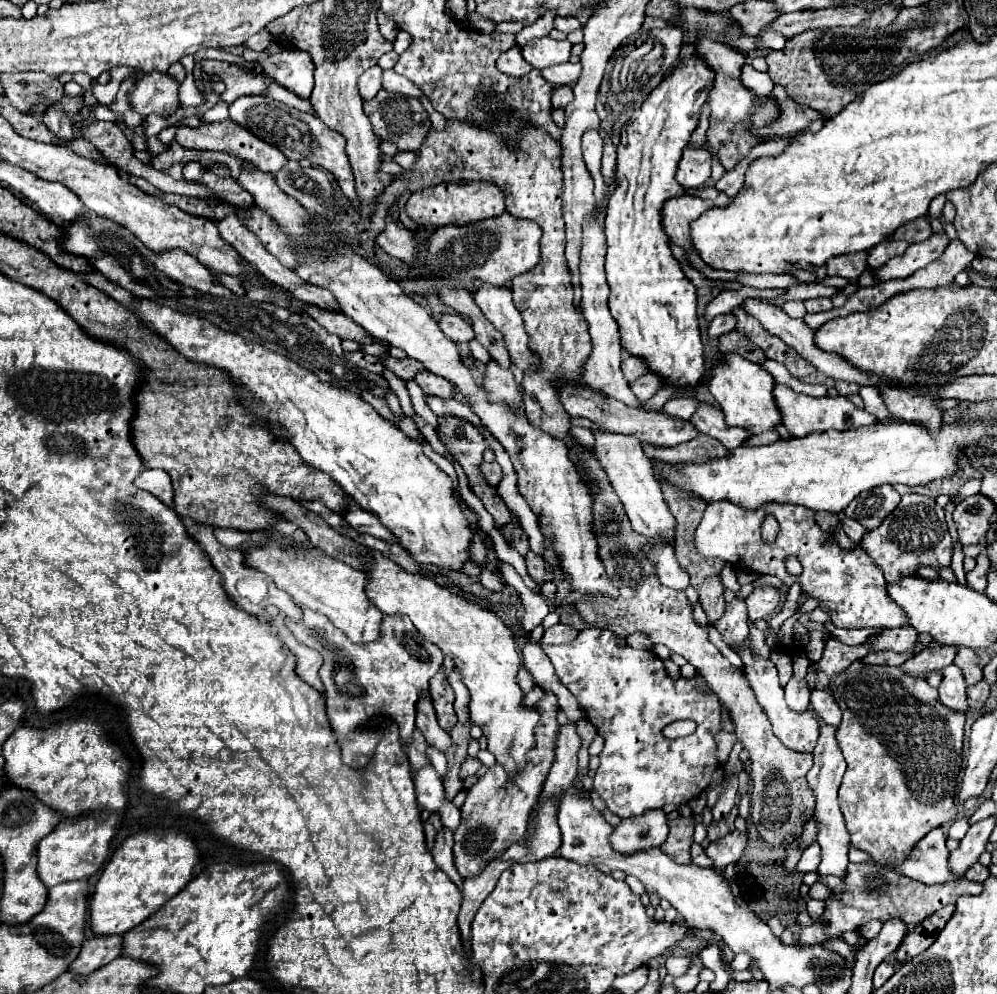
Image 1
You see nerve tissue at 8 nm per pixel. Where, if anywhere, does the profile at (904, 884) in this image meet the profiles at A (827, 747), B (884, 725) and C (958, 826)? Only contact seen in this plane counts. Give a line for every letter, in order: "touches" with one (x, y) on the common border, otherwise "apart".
A: touches (836, 875)
B: touches (884, 864)
C: apart

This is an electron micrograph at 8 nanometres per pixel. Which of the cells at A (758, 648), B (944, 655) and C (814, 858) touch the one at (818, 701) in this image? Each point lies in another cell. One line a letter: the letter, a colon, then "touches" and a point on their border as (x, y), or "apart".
A: apart
B: apart
C: apart

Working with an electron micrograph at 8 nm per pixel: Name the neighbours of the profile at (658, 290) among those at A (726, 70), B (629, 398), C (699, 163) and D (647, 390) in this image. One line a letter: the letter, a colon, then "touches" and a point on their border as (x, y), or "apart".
A: touches (712, 70)
B: touches (609, 290)
C: touches (677, 168)
D: touches (659, 375)

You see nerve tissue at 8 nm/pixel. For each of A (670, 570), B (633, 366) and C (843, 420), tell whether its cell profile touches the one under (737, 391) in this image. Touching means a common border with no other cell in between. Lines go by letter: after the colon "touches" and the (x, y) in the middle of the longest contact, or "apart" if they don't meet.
A: apart
B: apart
C: touches (776, 404)

